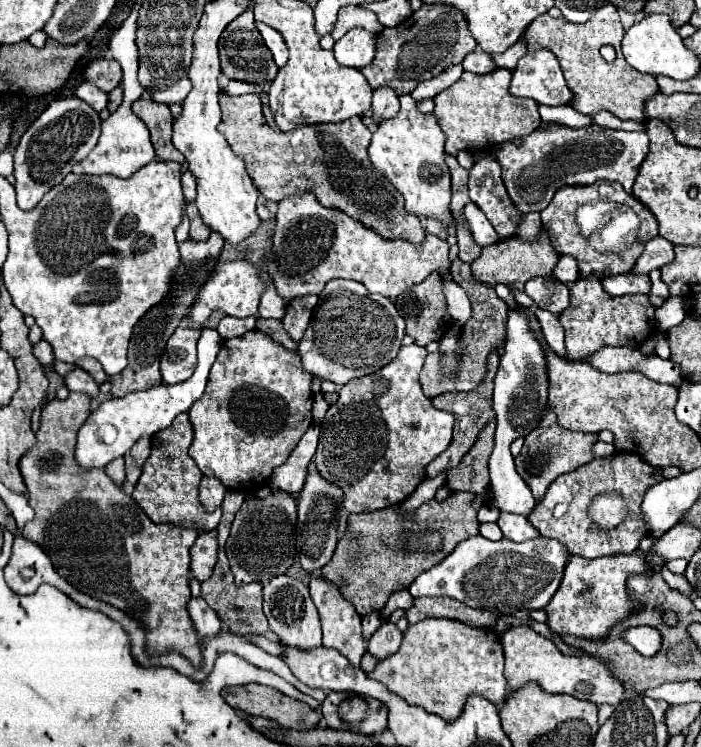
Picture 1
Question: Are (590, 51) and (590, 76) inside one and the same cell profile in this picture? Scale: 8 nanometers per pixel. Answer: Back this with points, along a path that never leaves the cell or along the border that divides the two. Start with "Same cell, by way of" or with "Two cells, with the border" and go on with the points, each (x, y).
Same cell, by way of (590, 64)

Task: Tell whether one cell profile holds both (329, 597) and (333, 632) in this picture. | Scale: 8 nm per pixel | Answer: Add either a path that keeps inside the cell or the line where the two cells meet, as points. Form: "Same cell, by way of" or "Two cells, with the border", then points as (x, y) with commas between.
Same cell, by way of (332, 615)

